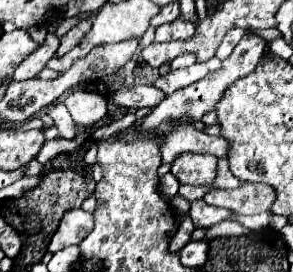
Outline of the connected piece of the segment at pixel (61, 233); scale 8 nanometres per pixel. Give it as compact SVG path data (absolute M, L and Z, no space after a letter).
M82 208L72 210L62 216L60 226L58 226L56 234L52 236L48 250L54 254L66 246L80 244L92 232L92 228L94 228L94 216L90 212L84 212Z

